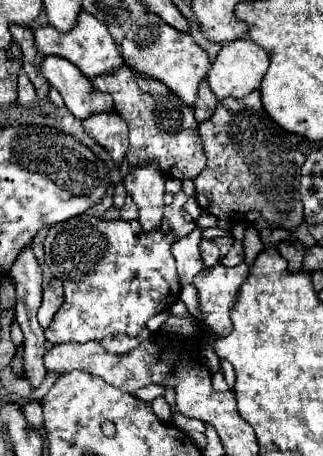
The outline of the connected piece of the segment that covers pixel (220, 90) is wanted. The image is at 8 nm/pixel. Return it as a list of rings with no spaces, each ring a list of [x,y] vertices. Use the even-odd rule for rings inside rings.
[[[237,38],[233,42],[225,42],[219,50],[215,62],[209,70],[209,84],[217,100],[223,100],[227,96],[247,96],[249,92],[257,90],[265,72],[269,68],[269,54],[265,48],[257,48],[257,44],[251,38]]]

